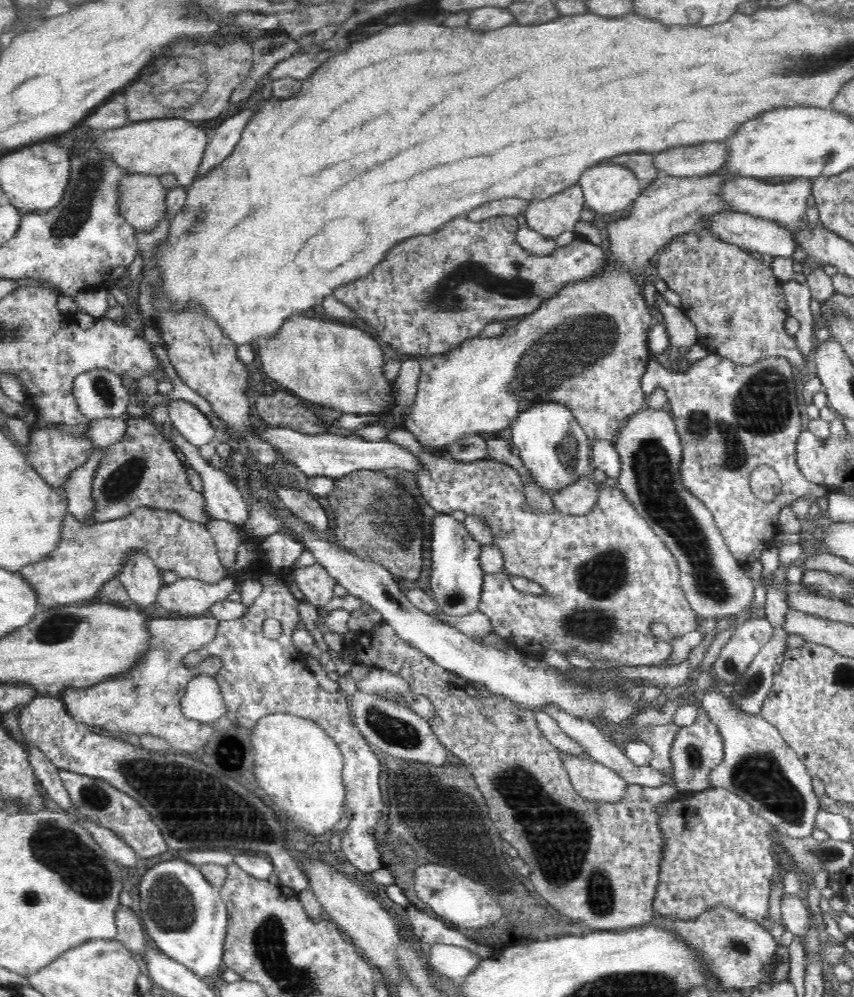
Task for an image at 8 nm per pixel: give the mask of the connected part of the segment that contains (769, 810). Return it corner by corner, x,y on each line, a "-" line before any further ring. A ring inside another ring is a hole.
713,666
708,670
713,675
714,682
711,687
703,693
700,708
706,710
709,717
713,719
714,725
718,727
718,732
723,740
723,761
716,766
710,774
710,789
725,789
750,804
751,810
761,818
768,821
773,828
784,832
794,839
808,838
815,829
816,814
821,809
821,802
814,793
812,777
804,765
804,761
786,744
782,735
775,726
766,722
761,714
750,714
742,712
731,704
727,695
723,695
716,688
716,674

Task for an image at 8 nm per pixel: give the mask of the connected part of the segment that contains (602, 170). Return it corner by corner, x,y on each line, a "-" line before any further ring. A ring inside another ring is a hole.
610,162
590,167
579,178
578,184
582,187
586,208
600,214
617,213
619,210
628,209
643,190
633,170

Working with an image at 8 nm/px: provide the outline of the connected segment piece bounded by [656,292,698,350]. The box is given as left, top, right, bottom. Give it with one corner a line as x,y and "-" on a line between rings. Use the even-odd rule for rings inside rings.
656,292
656,304
664,315
671,350
678,350
681,346
694,346
698,330
695,329
694,323
686,317
686,314
682,313
682,309
668,305
664,294
661,295
658,292

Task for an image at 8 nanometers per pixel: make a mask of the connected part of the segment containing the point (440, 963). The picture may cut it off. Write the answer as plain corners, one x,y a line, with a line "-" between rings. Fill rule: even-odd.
432,944
427,964
432,976
438,974
438,976
446,976
446,978
461,981
475,968
478,968
481,962
481,956
461,946

